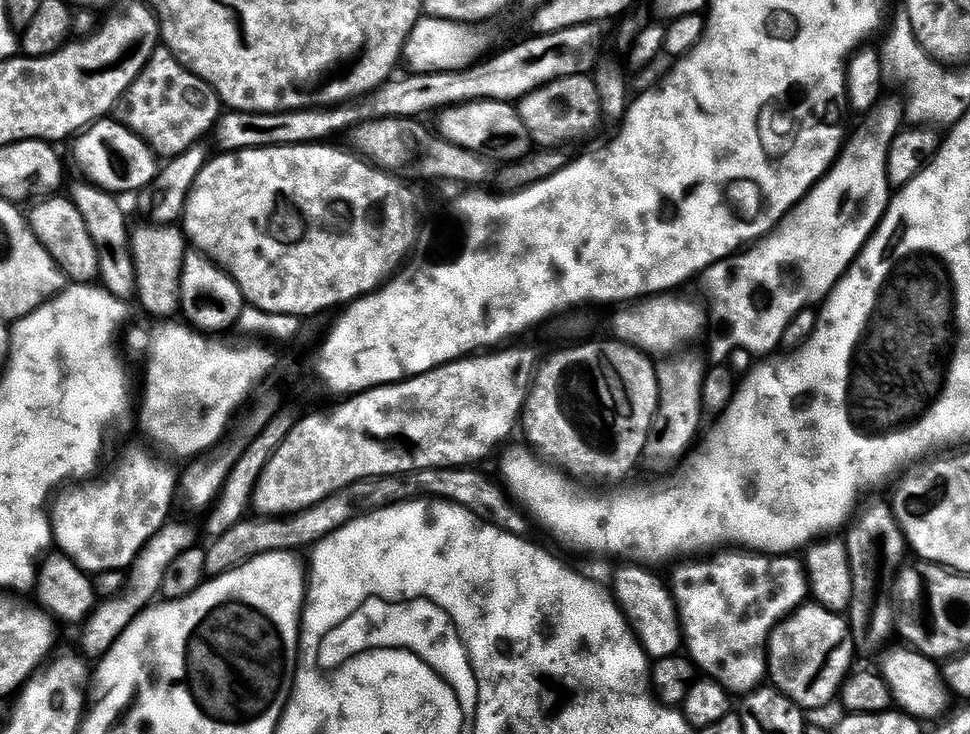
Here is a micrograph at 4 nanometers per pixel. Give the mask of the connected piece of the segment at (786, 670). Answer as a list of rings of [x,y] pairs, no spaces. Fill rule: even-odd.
[[[815,602],[805,603],[791,616],[782,620],[768,639],[768,676],[771,683],[805,710],[826,707],[831,700],[835,701],[839,697],[840,689],[844,687],[845,680],[854,668],[852,665],[853,641],[844,640],[847,636],[850,636],[850,624],[841,613],[831,612],[829,608],[822,608]],[[828,667],[832,667],[832,680],[820,680]]]

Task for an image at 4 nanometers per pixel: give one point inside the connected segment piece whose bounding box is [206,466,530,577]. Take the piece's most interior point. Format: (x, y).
(476, 491)

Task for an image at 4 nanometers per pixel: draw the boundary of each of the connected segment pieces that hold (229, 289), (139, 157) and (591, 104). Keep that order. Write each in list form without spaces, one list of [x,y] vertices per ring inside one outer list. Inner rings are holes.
[[[188,250],[184,253],[183,272],[180,276],[179,311],[191,327],[205,334],[224,334],[231,324],[235,325],[244,312],[246,301],[234,278],[219,264],[209,259],[207,253]]]
[[[115,118],[97,120],[75,137],[76,160],[87,179],[107,193],[136,192],[155,184],[158,175],[158,157],[152,147],[138,134]]]
[[[571,76],[548,83],[519,101],[518,111],[531,141],[539,147],[557,147],[572,142],[568,140],[590,133],[602,120],[596,84],[588,76]]]

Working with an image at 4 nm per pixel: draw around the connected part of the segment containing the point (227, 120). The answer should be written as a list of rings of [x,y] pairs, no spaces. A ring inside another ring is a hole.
[[[313,110],[298,112],[234,112],[221,115],[214,134],[224,152],[239,152],[242,148],[289,148],[295,144],[314,144],[328,135],[340,134],[340,124],[347,115],[340,110]]]

